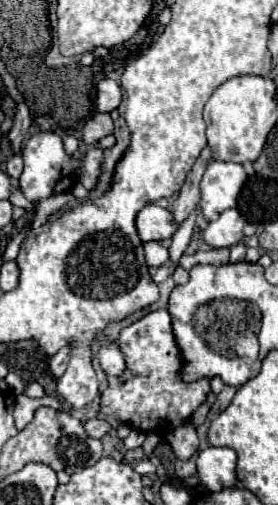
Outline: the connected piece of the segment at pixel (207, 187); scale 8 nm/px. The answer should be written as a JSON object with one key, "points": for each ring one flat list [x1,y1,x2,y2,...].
{"points":[[210,160,200,182,200,208,206,220,216,220,224,210,236,208,244,182,246,172,240,164]]}

